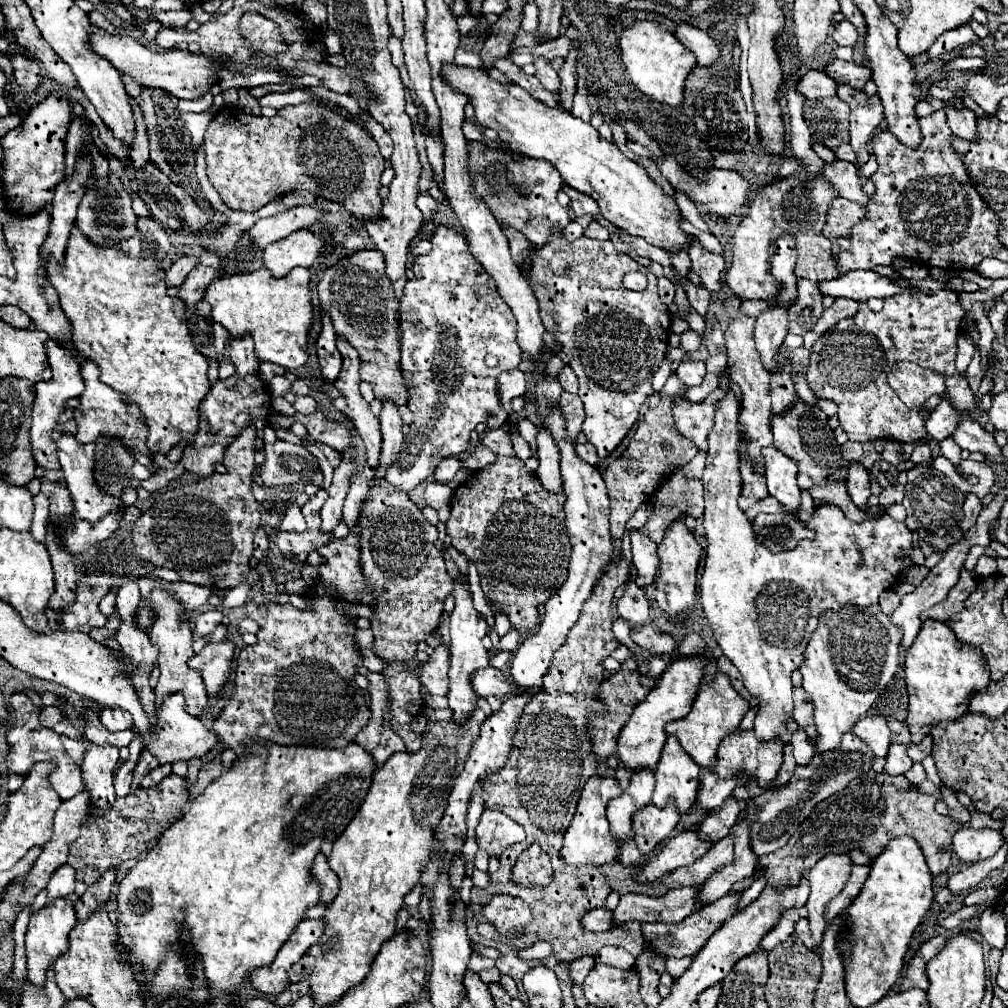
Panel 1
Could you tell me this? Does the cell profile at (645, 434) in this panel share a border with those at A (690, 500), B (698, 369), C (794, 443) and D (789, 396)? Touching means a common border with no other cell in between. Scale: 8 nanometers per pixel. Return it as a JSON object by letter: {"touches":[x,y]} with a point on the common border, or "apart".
{"A":{"touches":[665,481]},"B":{"touches":[680,379]},"C":"apart","D":"apart"}

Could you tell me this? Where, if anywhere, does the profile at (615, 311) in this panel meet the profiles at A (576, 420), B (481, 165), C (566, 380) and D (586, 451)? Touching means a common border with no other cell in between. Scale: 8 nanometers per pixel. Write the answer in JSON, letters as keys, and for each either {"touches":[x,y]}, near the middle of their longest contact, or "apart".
{"A":{"touches":[584,410]},"B":{"touches":[549,234]},"C":{"touches":[576,377]},"D":{"touches":[594,448]}}

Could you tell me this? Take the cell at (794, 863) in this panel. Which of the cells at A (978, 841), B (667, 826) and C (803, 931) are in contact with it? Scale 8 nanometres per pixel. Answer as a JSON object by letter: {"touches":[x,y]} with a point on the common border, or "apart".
{"A":{"touches":[952,838]},"B":"apart","C":"apart"}

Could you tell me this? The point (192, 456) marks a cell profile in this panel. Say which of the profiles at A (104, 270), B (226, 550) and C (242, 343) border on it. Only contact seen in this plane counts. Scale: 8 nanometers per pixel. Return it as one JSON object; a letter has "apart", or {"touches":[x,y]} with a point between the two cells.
{"A":{"touches":[199,415]},"B":{"touches":[238,436]},"C":{"touches":[246,374]}}

